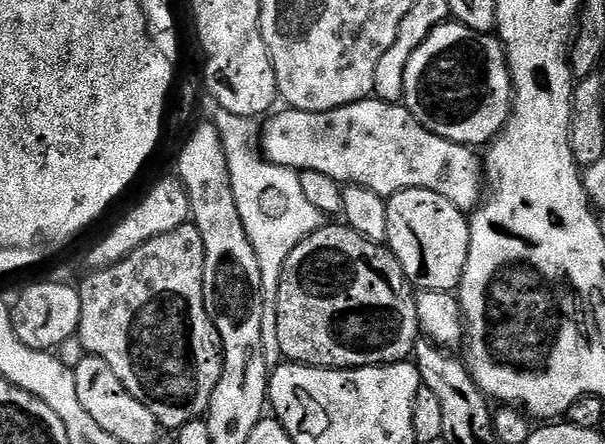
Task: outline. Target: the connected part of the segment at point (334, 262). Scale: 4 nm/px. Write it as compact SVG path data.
M339 222L328 223L309 234L291 251L289 258L285 258L275 309L282 359L293 364L310 364L312 368L373 368L380 364L398 364L414 353L415 341L421 336L412 285L408 284L390 248L366 240Z

